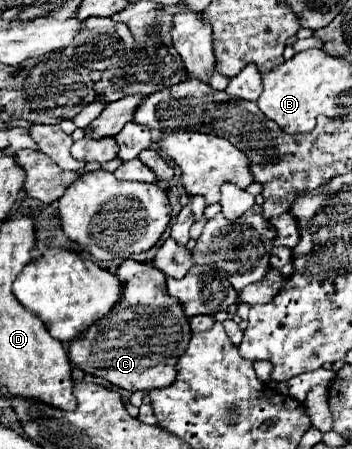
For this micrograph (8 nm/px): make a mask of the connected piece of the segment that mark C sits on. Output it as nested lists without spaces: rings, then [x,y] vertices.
[[[125,260],[117,268],[117,278],[123,282],[123,294],[117,302],[119,310],[143,306],[145,312],[141,312],[133,320],[117,322],[117,306],[113,306],[107,316],[99,318],[71,342],[69,358],[83,372],[105,378],[107,382],[131,392],[165,388],[177,378],[175,364],[187,350],[187,344],[191,340],[191,328],[189,318],[185,316],[185,308],[177,298],[171,298],[167,294],[165,274],[151,262]]]

